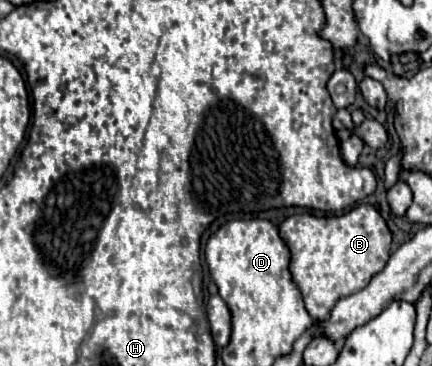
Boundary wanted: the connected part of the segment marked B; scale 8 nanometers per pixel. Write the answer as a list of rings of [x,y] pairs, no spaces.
[[[359,203],[351,211],[333,217],[317,217],[311,213],[291,215],[281,223],[279,231],[293,255],[293,281],[301,289],[307,313],[315,321],[325,319],[341,297],[363,289],[387,265],[391,255],[393,235],[381,213],[369,203]]]

